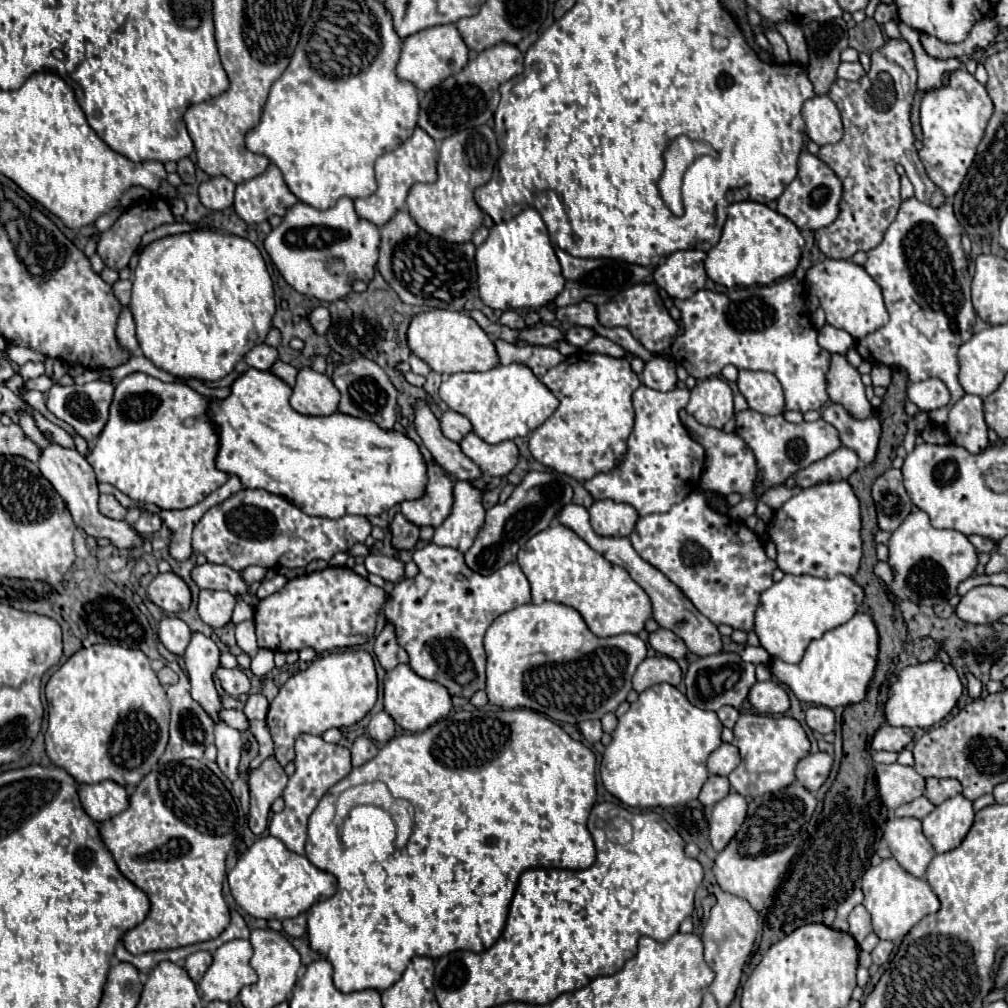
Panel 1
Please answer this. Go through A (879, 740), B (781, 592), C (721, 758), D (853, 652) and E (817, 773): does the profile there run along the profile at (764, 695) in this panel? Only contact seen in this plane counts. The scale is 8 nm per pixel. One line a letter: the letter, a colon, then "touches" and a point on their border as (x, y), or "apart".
A: apart
B: apart
C: apart
D: touches (777, 681)
E: apart

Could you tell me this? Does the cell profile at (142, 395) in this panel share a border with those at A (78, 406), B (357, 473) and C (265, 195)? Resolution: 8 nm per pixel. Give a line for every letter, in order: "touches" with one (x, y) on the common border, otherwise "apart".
A: touches (108, 415)
B: touches (218, 440)
C: apart

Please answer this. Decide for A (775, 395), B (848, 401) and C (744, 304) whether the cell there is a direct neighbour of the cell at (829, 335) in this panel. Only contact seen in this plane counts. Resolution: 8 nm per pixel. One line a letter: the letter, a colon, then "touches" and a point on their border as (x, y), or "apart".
A: apart
B: touches (838, 353)
C: touches (820, 344)

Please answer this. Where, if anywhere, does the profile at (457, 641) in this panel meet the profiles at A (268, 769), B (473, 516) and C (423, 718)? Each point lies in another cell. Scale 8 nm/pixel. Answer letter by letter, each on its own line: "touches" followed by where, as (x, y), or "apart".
A: apart
B: touches (447, 546)
C: touches (431, 679)

